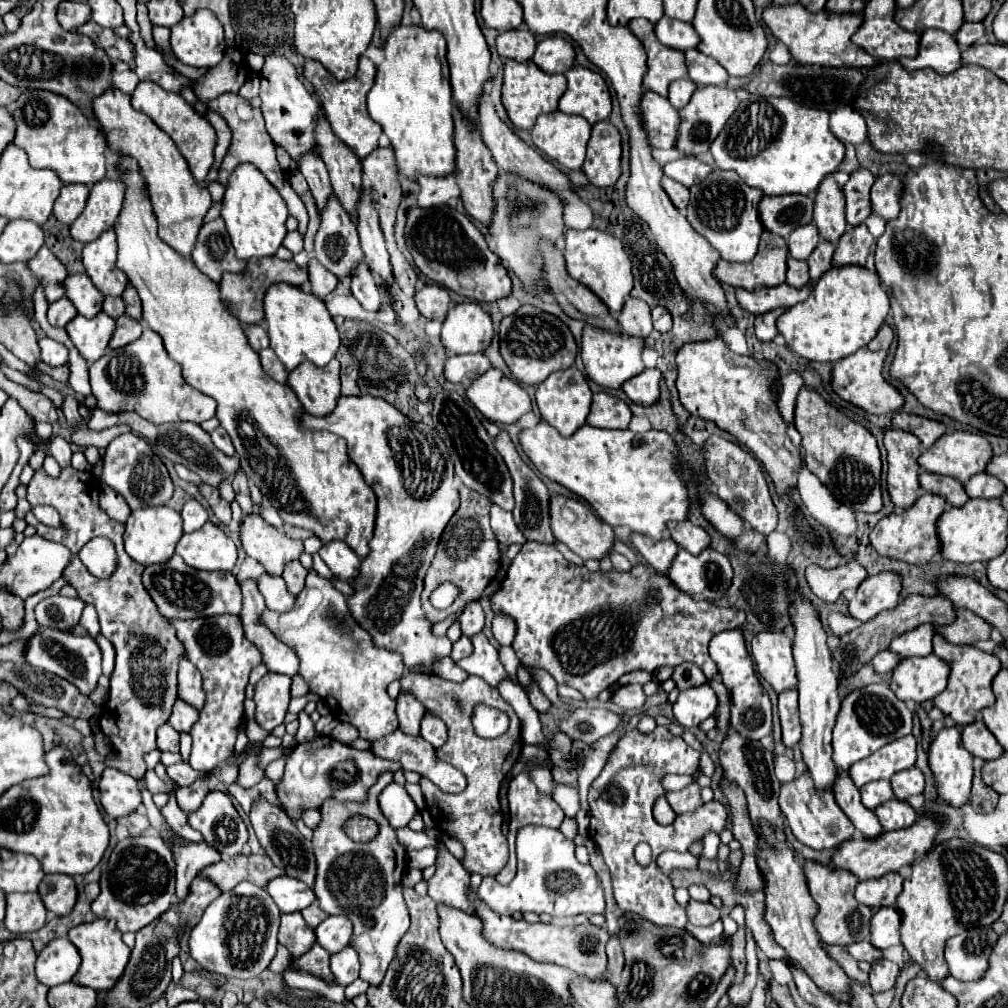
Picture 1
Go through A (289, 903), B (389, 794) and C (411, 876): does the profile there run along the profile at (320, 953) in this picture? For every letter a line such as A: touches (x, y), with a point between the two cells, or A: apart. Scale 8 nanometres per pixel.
A: apart
B: apart
C: apart

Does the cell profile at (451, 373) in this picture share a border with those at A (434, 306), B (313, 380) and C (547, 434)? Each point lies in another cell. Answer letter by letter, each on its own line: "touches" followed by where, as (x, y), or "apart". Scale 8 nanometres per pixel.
A: apart
B: apart
C: apart

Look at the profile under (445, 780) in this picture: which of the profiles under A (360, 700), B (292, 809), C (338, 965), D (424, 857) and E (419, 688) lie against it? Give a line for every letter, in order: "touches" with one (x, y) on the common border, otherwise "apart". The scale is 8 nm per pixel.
A: touches (385, 735)
B: touches (386, 759)
C: apart
D: apart
E: touches (455, 768)

